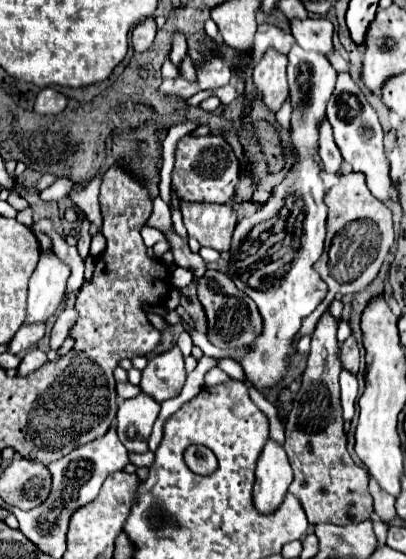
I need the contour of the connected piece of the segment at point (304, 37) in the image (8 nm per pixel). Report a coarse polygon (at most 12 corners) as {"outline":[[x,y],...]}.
{"outline":[[292,19],[290,31],[302,49],[328,55],[328,19]]}

